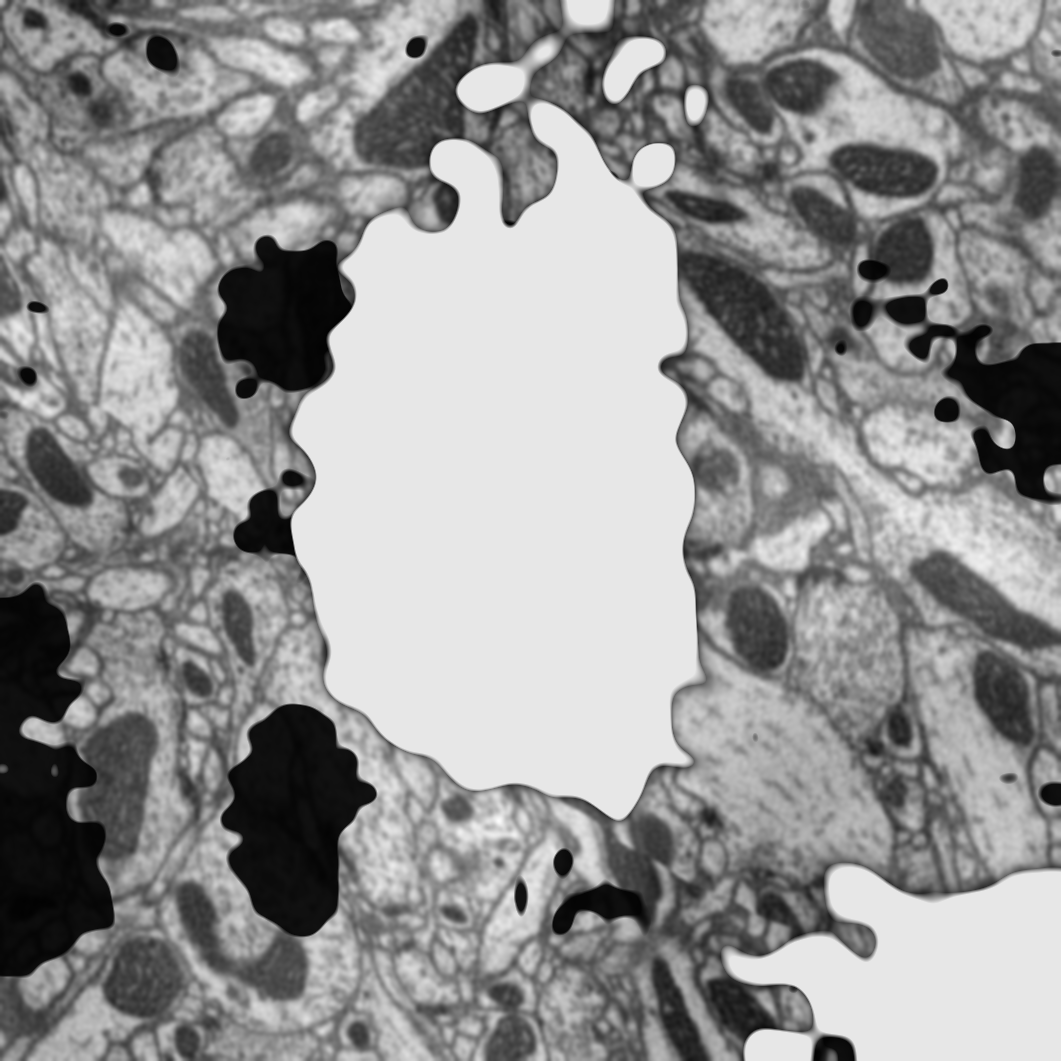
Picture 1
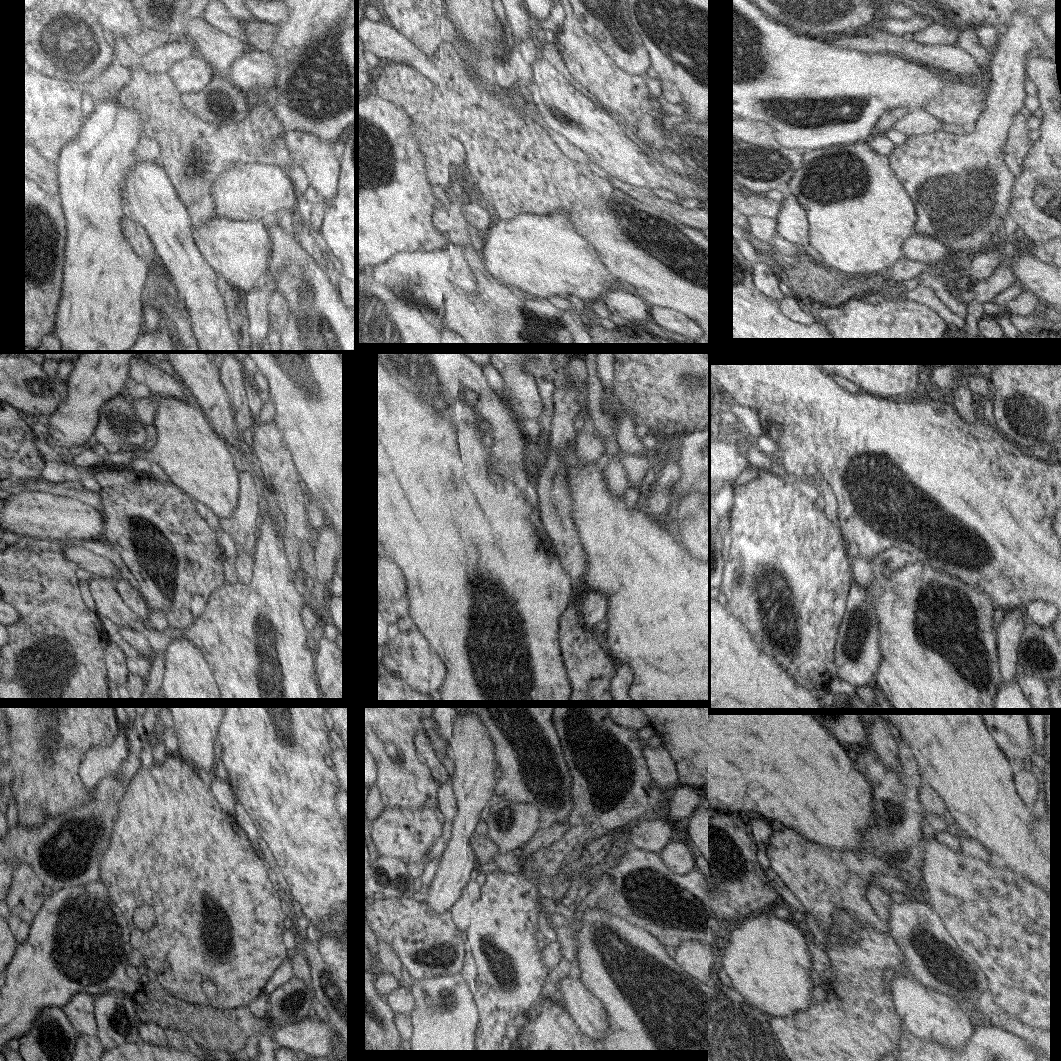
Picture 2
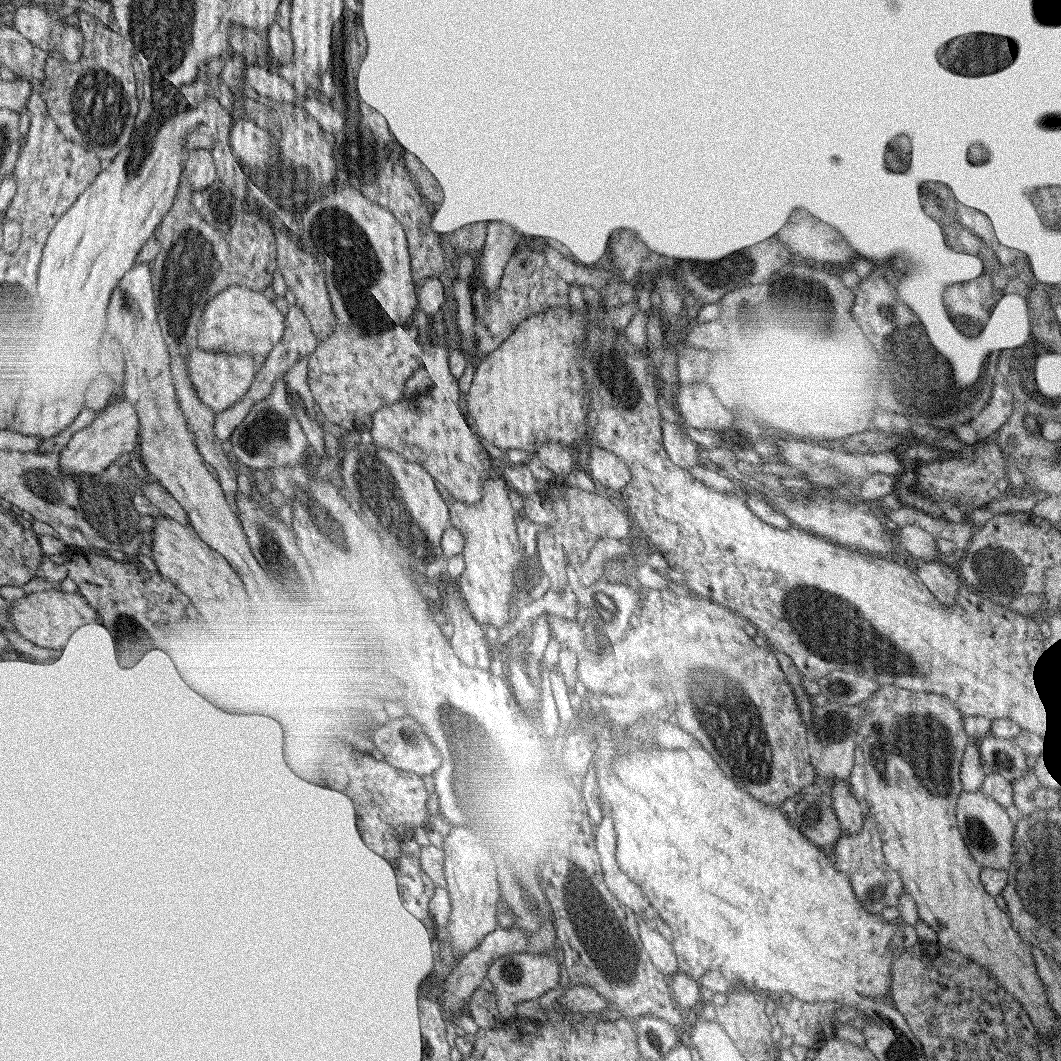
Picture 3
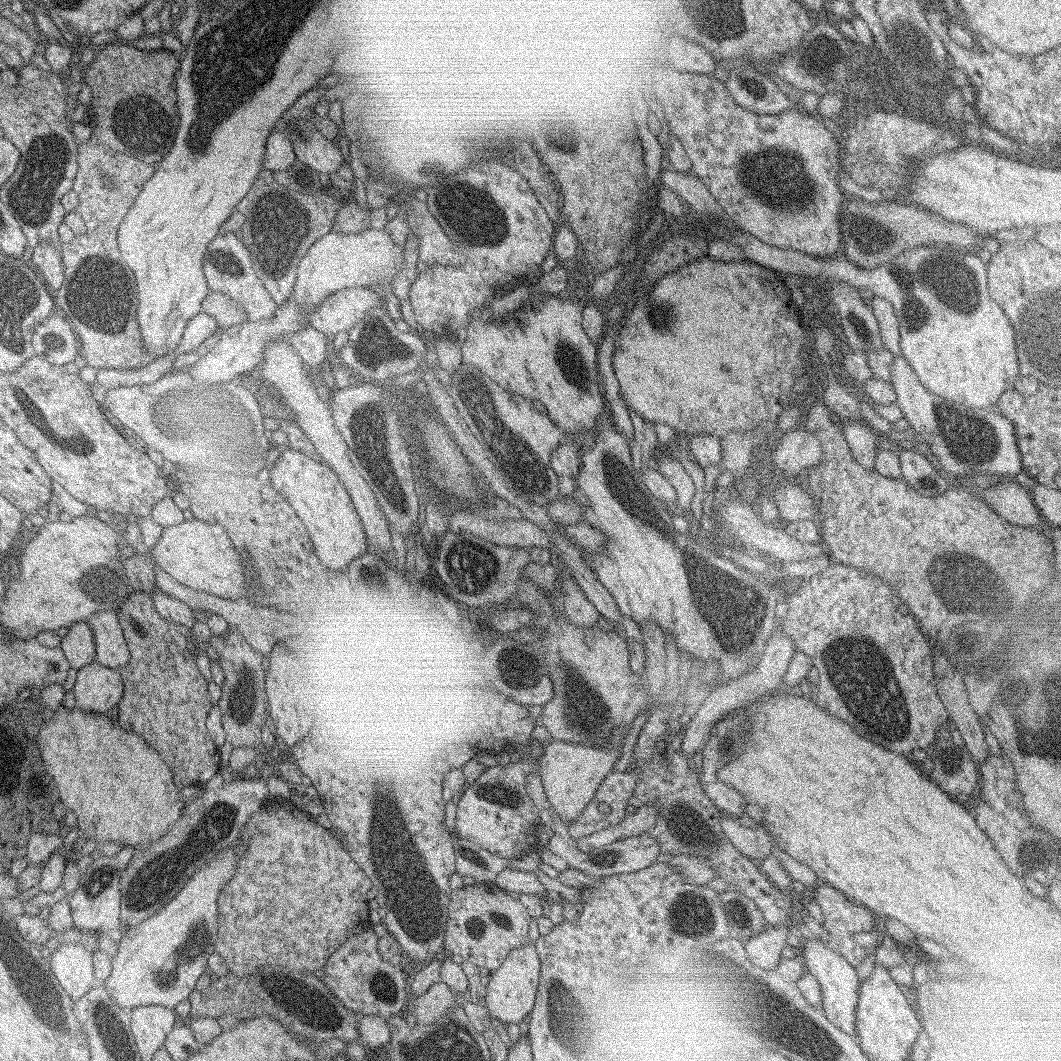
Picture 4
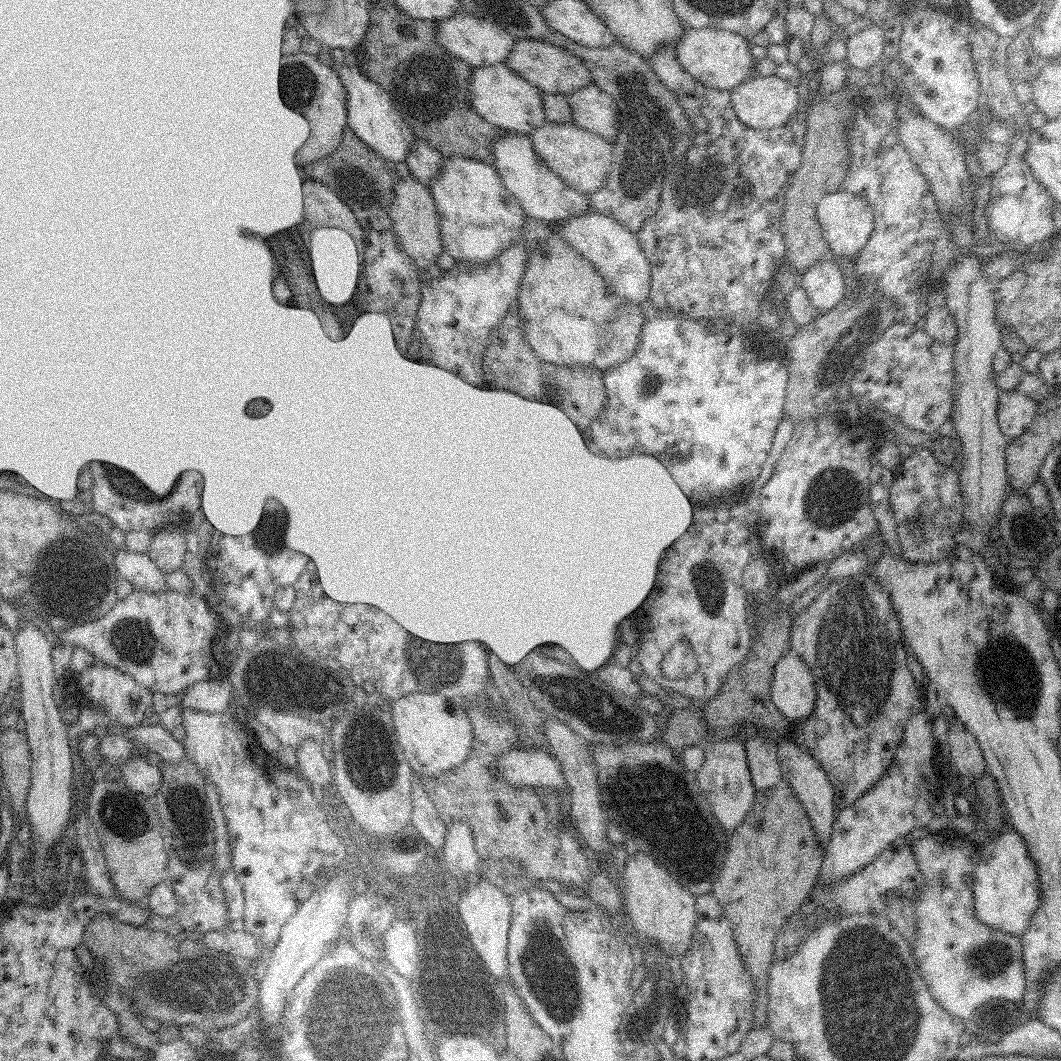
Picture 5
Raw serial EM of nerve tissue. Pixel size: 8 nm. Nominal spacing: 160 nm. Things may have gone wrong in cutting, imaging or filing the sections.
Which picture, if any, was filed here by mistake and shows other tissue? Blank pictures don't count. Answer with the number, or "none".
5

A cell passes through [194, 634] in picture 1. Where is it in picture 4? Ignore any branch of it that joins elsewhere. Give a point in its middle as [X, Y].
[171, 609]

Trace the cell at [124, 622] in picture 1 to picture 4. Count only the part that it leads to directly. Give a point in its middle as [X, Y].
[164, 691]

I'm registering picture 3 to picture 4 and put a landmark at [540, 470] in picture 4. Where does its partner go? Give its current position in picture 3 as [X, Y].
[445, 552]

